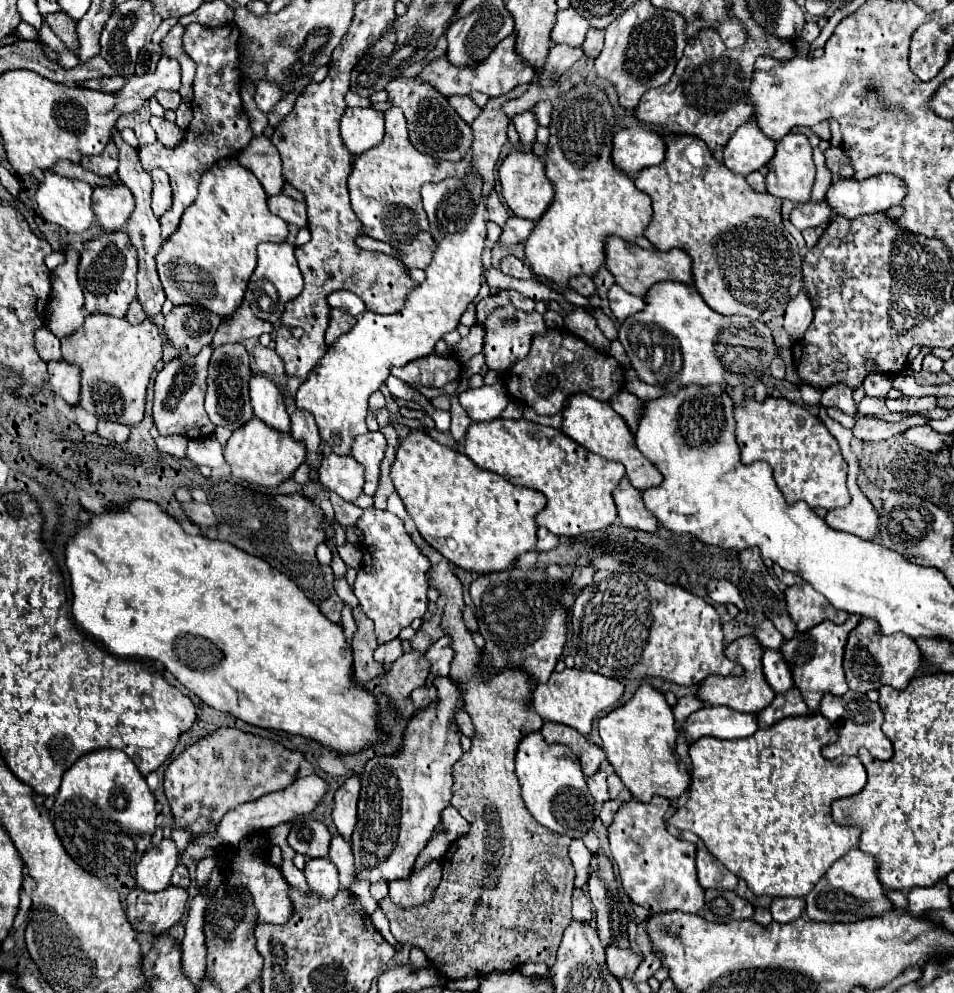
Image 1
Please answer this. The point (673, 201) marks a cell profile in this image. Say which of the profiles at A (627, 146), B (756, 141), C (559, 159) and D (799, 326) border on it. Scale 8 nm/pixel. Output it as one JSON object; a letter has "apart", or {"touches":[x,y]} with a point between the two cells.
{"A":{"touches":[656,163]},"B":{"touches":[732,171]},"C":{"touches":[651,202]},"D":{"touches":[791,300]}}

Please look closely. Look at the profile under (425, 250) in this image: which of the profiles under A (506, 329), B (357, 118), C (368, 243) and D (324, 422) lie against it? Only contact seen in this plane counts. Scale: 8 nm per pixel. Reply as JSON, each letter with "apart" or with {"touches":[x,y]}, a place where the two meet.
{"A":"apart","B":{"touches":[380,141]},"C":{"touches":[385,242]},"D":{"touches":[427,216]}}

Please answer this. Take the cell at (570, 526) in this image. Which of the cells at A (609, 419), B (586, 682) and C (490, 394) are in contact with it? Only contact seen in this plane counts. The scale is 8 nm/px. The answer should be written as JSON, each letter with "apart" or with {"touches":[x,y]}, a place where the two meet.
{"A":{"touches":[592,451]},"B":"apart","C":{"touches":[486,421]}}

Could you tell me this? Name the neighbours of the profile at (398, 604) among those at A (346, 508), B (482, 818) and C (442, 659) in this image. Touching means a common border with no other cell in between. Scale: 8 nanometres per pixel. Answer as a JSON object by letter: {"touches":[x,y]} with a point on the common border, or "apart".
{"A":{"touches":[359,516]},"B":{"touches":[428,573]},"C":"apart"}

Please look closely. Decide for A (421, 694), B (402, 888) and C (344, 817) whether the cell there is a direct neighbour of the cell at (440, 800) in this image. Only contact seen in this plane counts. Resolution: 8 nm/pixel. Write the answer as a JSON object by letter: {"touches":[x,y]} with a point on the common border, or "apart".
{"A":{"touches":[431,702]},"B":{"touches":[402,878]},"C":{"touches":[356,809]}}

